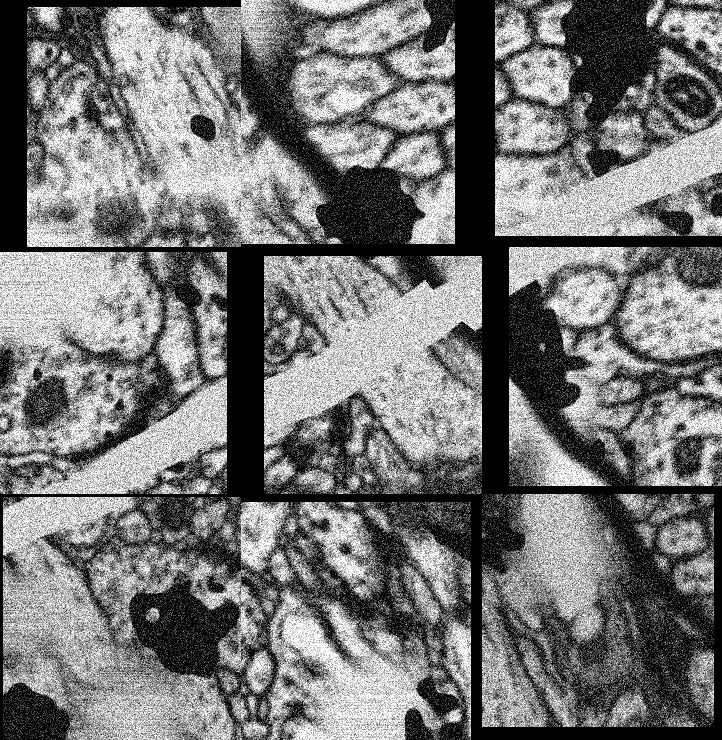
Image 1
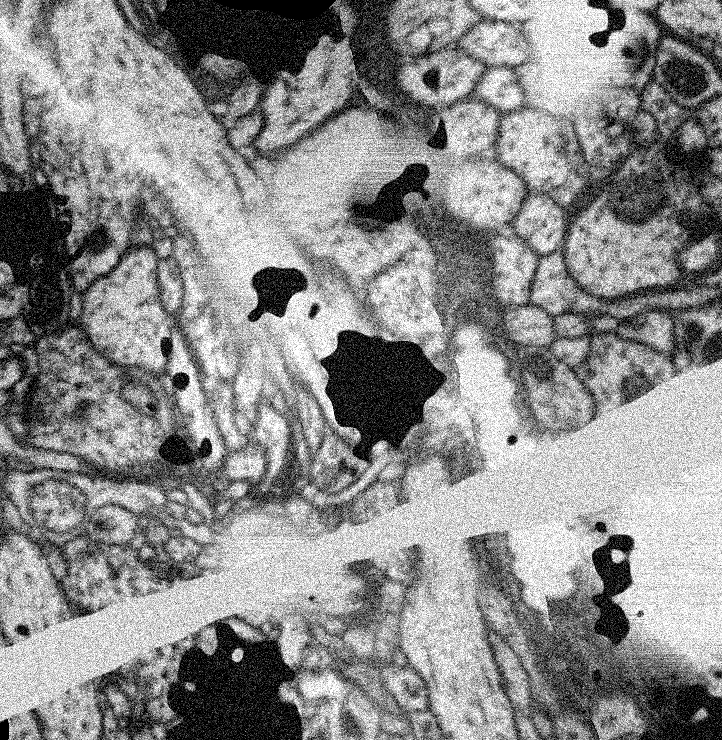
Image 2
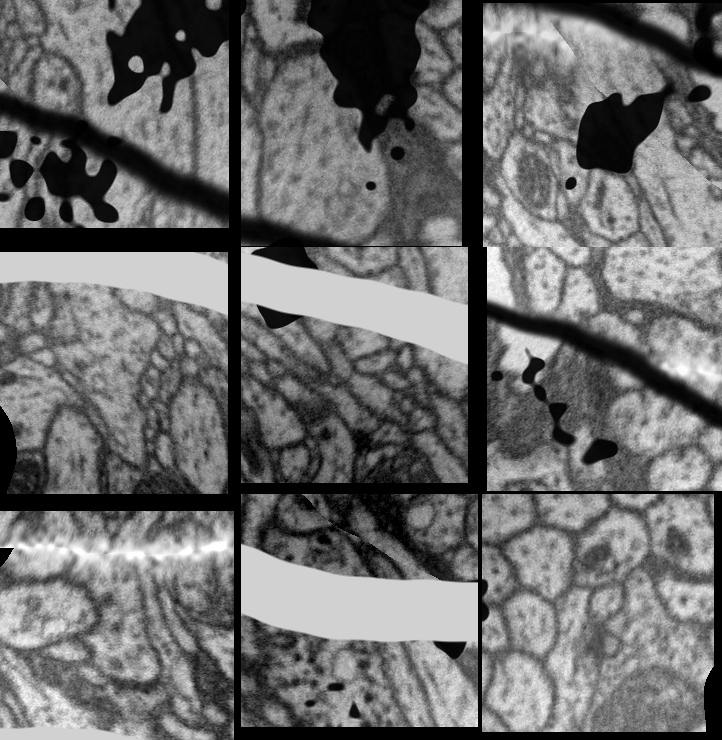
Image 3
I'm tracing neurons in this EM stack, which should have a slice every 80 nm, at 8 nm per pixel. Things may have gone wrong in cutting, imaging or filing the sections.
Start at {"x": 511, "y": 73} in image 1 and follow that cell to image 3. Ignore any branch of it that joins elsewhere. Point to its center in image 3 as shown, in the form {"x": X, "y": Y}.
{"x": 546, "y": 560}

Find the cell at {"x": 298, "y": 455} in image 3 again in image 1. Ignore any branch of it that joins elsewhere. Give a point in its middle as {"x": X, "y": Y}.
{"x": 258, "y": 675}

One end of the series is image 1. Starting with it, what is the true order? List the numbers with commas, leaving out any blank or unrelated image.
1, 2, 3

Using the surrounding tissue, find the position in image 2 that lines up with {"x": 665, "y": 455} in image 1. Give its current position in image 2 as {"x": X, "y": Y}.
{"x": 617, "y": 398}

